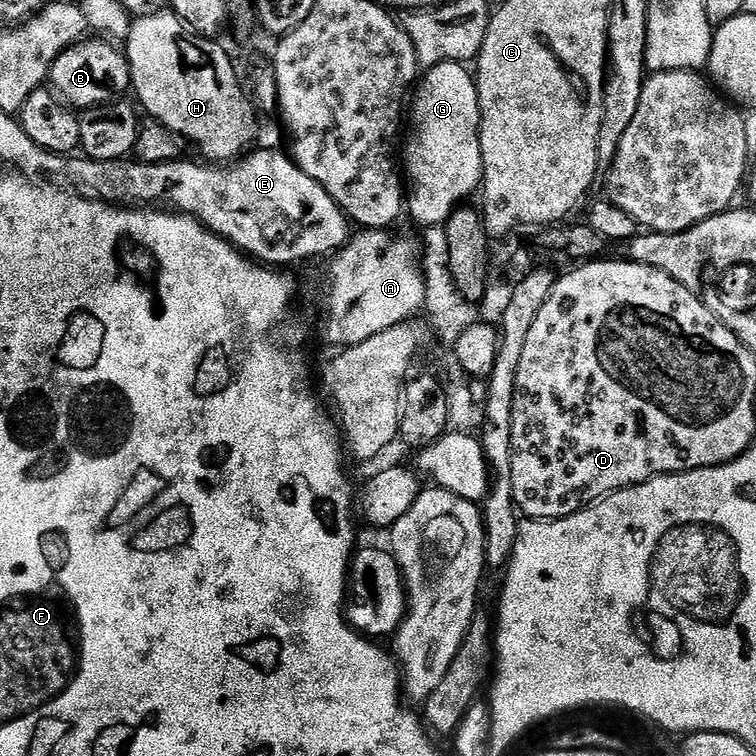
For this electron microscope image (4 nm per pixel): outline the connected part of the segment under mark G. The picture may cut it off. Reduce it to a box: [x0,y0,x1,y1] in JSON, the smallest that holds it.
[402,60,484,228]

